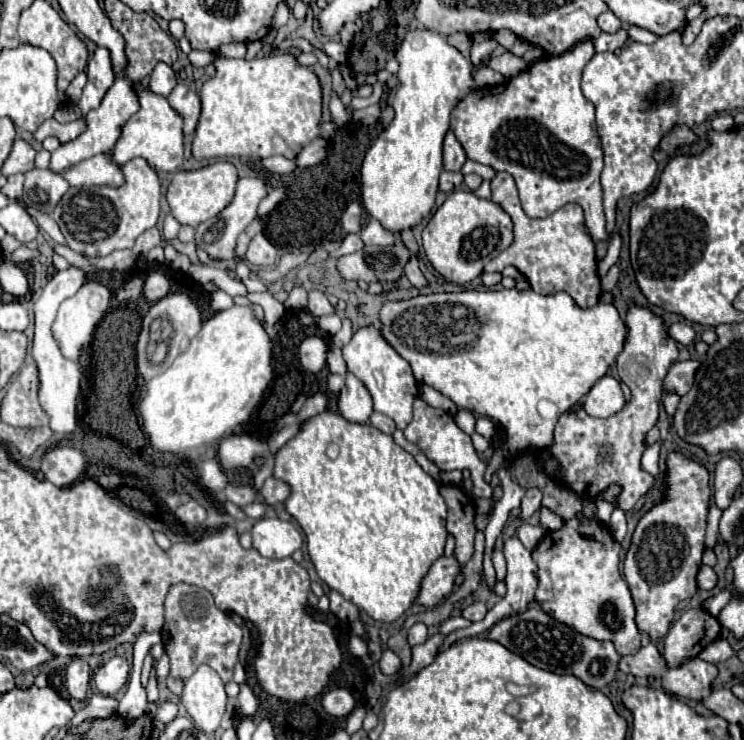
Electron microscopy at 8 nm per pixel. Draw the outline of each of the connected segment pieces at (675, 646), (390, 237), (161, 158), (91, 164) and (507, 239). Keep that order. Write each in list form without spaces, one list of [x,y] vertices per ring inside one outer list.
[[[703,608],[687,610],[669,630],[663,656],[669,666],[677,666],[697,656],[707,644],[719,638],[719,620]]]
[[[371,220],[367,224],[367,228],[363,228],[359,232],[363,244],[377,244],[377,246],[389,246],[393,240],[395,240],[395,234],[383,230],[383,226],[379,226],[379,222]]]
[[[141,90],[139,102],[141,102],[141,108],[123,126],[123,132],[111,152],[111,160],[115,164],[123,164],[135,156],[143,156],[157,172],[175,172],[183,162],[183,130],[181,130],[183,118],[181,114],[175,108],[171,108],[167,98],[157,96],[149,90]]]
[[[97,154],[89,160],[83,160],[71,168],[63,170],[61,176],[71,186],[93,186],[93,184],[119,186],[119,184],[123,184],[123,176],[119,174],[119,168],[109,160],[107,154]]]
[[[455,190],[435,212],[423,230],[423,250],[433,268],[457,284],[479,278],[483,266],[513,244],[511,216],[493,200],[475,196],[471,190]]]

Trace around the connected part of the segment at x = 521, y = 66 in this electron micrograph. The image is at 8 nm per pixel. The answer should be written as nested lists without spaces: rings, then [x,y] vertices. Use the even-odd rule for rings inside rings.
[[[507,50],[507,52],[501,54],[501,56],[493,56],[493,58],[487,62],[487,66],[491,66],[491,68],[497,70],[497,72],[501,72],[505,78],[513,78],[515,74],[521,74],[523,70],[527,70],[529,62],[525,62],[521,56],[515,56],[515,54],[511,54],[511,52]]]

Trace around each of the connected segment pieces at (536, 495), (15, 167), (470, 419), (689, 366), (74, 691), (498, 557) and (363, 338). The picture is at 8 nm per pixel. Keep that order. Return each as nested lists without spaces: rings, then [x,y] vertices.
[[[537,488],[527,490],[527,502],[525,502],[525,504],[521,504],[521,514],[519,514],[519,520],[523,522],[523,520],[531,518],[531,516],[539,510],[539,506],[541,506],[541,492],[539,492]]]
[[[23,138],[15,140],[7,162],[1,166],[1,174],[11,176],[17,172],[25,174],[27,170],[33,170],[35,168],[35,154],[37,154],[37,150],[31,146],[31,142],[27,142]]]
[[[459,410],[455,416],[455,422],[463,432],[467,432],[467,434],[475,432],[475,416],[469,410]]]
[[[683,360],[683,362],[675,362],[675,366],[671,366],[667,378],[665,378],[665,390],[673,390],[677,392],[679,396],[687,394],[687,390],[691,390],[691,384],[693,384],[693,378],[699,370],[701,362],[699,360]]]
[[[73,658],[71,664],[67,666],[67,676],[65,676],[65,686],[67,686],[69,694],[77,700],[85,700],[89,694],[87,692],[89,682],[91,682],[89,662],[83,658]]]
[[[501,550],[493,552],[493,566],[495,566],[495,572],[497,572],[497,580],[503,582],[505,580],[505,558],[503,558]]]
[[[373,324],[353,334],[351,342],[343,346],[343,358],[347,362],[347,370],[353,372],[367,386],[369,394],[373,396],[375,410],[393,418],[397,428],[403,430],[403,426],[407,426],[407,422],[411,420],[413,400],[419,396],[419,384],[413,376],[409,362],[383,338],[381,330]]]

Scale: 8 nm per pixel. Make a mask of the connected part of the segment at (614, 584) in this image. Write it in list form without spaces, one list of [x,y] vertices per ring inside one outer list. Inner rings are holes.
[[[583,502],[583,516],[589,520],[573,518],[561,530],[547,532],[539,546],[533,550],[537,564],[539,588],[535,600],[555,620],[571,626],[579,634],[595,640],[609,640],[621,656],[635,654],[641,648],[641,632],[635,624],[635,606],[625,580],[619,574],[619,542],[611,536],[609,528],[597,522],[595,502]]]

